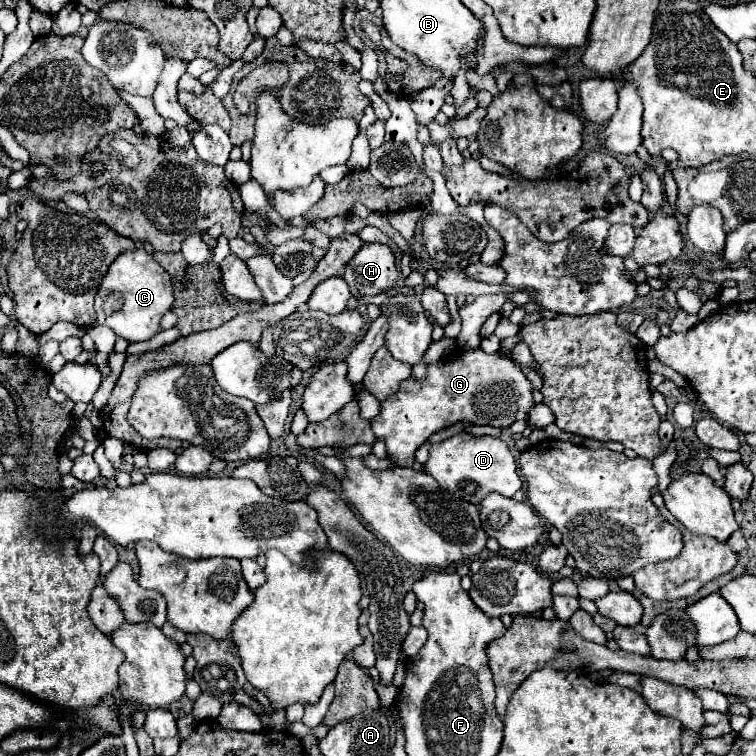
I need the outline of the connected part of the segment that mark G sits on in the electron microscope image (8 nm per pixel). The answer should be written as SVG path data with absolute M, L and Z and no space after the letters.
M459 349L443 361L429 363L423 381L413 377L401 381L399 391L387 397L381 403L379 415L371 419L373 433L385 441L387 455L395 465L413 465L417 447L449 425L467 421L503 429L519 419L527 421L529 409L535 405L533 387L521 367L509 355L499 353L501 351L489 355L481 349Z

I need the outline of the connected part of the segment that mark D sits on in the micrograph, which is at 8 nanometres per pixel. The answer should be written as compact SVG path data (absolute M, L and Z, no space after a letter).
M459 433L441 443L433 443L429 449L429 459L425 463L425 471L435 477L435 481L443 489L473 505L479 505L481 499L493 491L505 497L513 497L513 493L519 491L523 485L521 477L517 475L515 457L503 439L475 437L469 433Z

